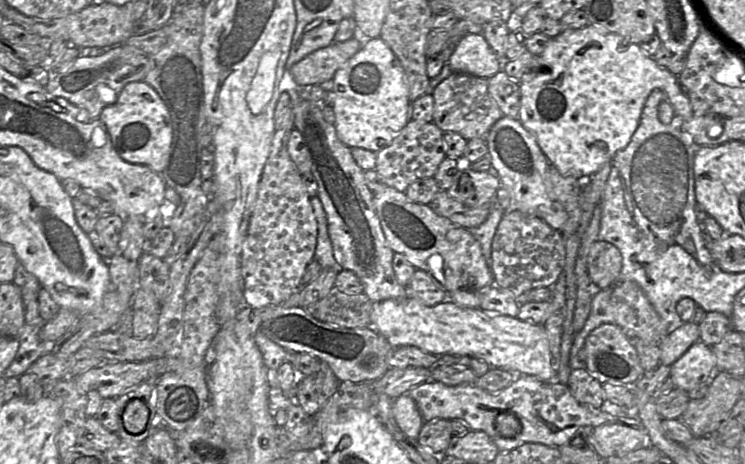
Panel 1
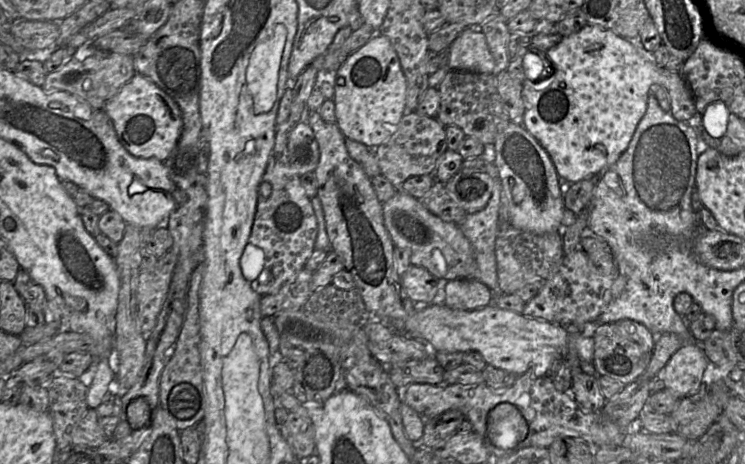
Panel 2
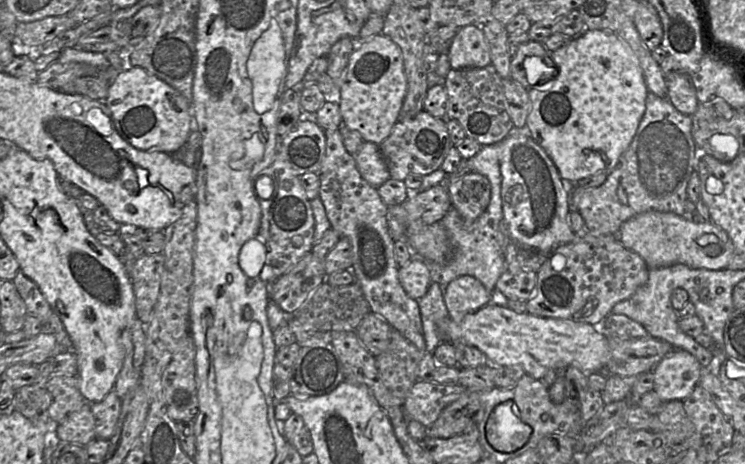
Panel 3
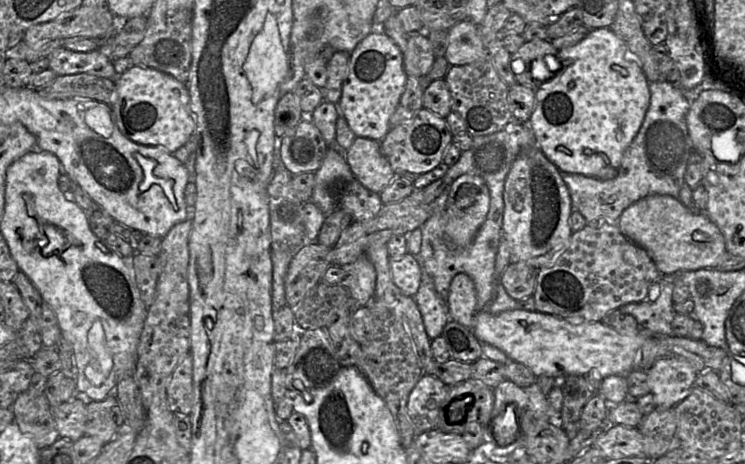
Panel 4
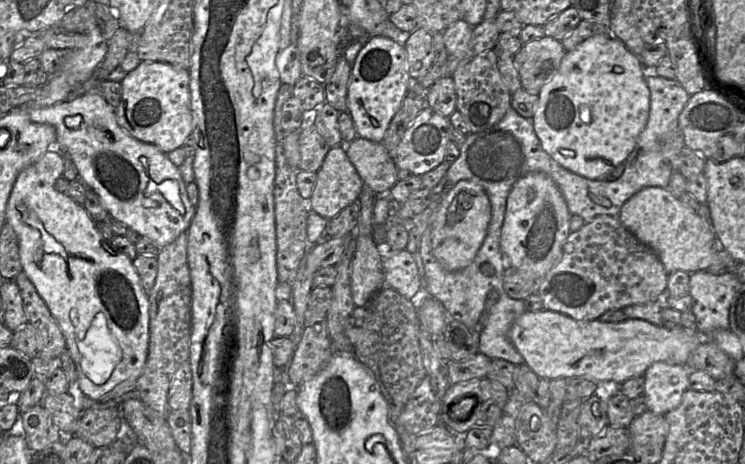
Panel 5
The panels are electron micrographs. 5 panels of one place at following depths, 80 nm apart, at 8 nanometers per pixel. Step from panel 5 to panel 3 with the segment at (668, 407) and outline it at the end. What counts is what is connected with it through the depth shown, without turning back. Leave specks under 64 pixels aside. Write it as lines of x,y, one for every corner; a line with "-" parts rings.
674,348
653,368
654,391
663,402
685,400
698,385
702,366
690,352

